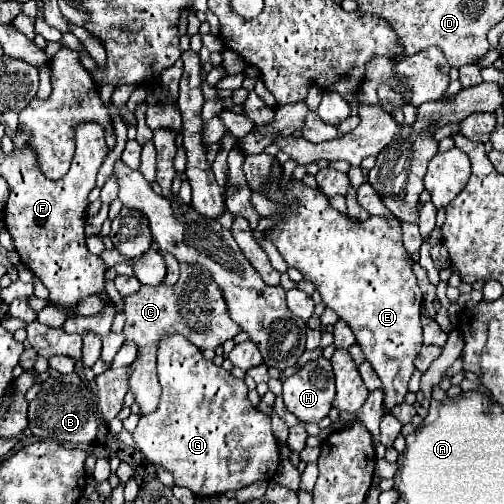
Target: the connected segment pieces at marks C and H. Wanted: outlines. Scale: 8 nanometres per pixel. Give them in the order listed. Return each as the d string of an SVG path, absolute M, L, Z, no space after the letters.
M184 262L180 264L178 284L142 286L134 296L126 296L124 316L126 316L124 336L126 340L134 340L140 352L140 358L136 358L130 364L132 366L130 392L136 394L136 402L140 404L142 414L150 414L158 406L160 384L158 384L158 372L156 372L156 352L164 336L182 334L200 350L206 350L206 348L214 350L216 346L224 344L226 340L232 340L240 332L238 324L230 318L222 290L212 280L212 276L198 264L184 264Z
M326 358L306 362L300 372L284 382L284 404L304 424L318 424L328 416L336 394L334 372Z

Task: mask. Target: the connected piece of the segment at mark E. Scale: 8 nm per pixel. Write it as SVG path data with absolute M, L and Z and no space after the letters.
M274 160L268 182L260 190L260 194L264 194L270 202L282 206L282 222L270 226L266 230L266 236L274 242L286 264L298 268L304 280L316 286L324 304L332 308L352 328L366 360L372 364L378 378L382 380L384 412L390 412L390 408L404 402L404 396L408 392L408 380L414 372L414 358L422 348L422 292L412 272L412 256L402 246L402 222L398 218L384 216L370 216L364 222L350 220L346 214L334 210L320 190L304 186L302 180L290 178L284 190L280 188L280 184L282 166L278 160Z

